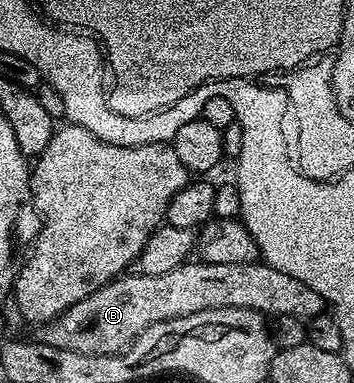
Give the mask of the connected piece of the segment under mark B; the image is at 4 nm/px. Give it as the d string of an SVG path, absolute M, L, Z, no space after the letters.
M188 261L164 275L127 273L106 283L100 291L77 301L50 323L42 324L42 342L50 347L86 355L121 355L136 337L154 323L182 319L220 309L253 309L268 317L292 315L304 321L324 314L321 293L309 289L305 281L289 277L262 261L209 263Z

